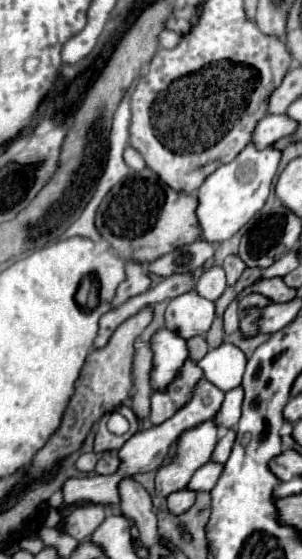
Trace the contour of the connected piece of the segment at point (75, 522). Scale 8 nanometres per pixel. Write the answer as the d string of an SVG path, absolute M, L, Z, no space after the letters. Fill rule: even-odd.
M91 505L91 507L81 507L75 509L69 517L67 517L67 525L65 531L75 537L77 541L89 539L93 529L97 529L97 525L101 525L101 521L105 519L107 511L103 505Z

